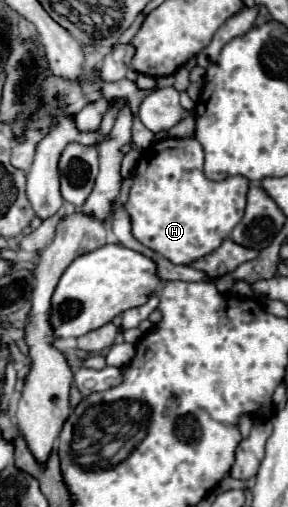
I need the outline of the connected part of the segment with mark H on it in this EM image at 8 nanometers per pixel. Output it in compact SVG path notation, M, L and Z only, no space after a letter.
M194 137L156 141L144 151L130 199L124 205L132 221L134 239L178 265L188 265L214 251L230 237L246 207L248 179L236 175L224 181L208 181L202 173L202 163L202 145Z

